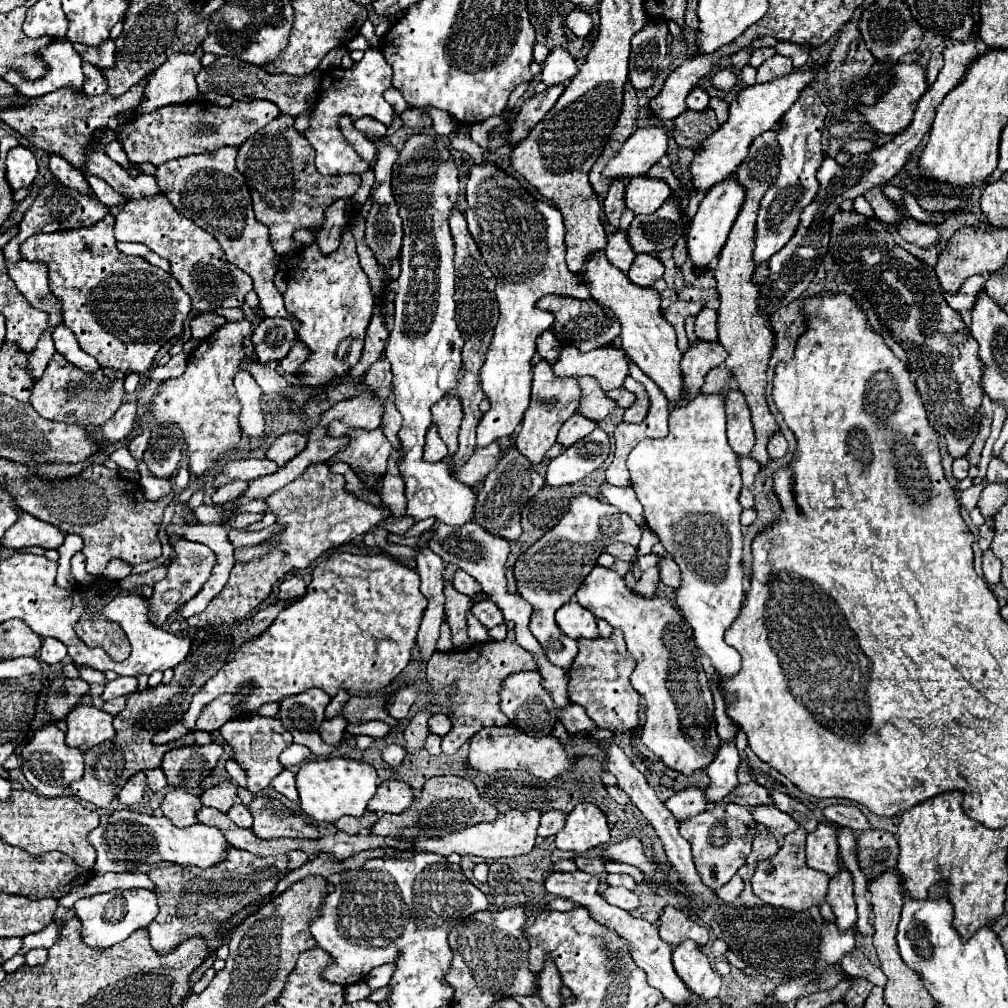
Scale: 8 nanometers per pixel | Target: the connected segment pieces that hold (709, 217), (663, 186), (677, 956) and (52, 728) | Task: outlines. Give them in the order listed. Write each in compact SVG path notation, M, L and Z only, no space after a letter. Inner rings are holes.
M729 177L729 179L721 181L719 185L713 185L707 191L705 199L699 203L697 215L693 217L689 233L687 233L687 253L689 253L689 259L695 269L699 269L699 271L707 269L707 265L711 265L719 257L719 251L723 251L723 243L727 241L731 225L743 203L743 197L745 197L743 193L745 193L743 187L739 183L735 183L735 179Z
M637 175L635 179L629 179L627 191L625 191L625 205L635 213L651 213L657 211L671 195L671 187L657 177L649 175Z
M685 939L679 947L673 947L673 967L685 985L699 993L703 1001L711 1003L717 999L721 988L721 977L711 969L707 955L695 941Z
M55 723L45 725L33 735L33 739L25 745L21 759L23 759L21 769L25 779L45 797L63 795L71 781L83 777L83 753L77 747L67 747L65 733Z

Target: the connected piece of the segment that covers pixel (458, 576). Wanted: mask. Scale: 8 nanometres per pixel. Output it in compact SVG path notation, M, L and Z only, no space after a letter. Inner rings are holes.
M459 569L453 573L453 587L455 587L459 593L469 595L469 597L473 597L475 593L481 591L479 583L475 583L475 579L471 579L471 575L467 575L467 573L459 571Z

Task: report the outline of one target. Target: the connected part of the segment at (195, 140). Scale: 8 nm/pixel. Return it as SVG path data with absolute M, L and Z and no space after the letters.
M205 99L193 103L173 103L159 107L159 111L153 111L151 115L139 115L133 123L119 125L119 137L131 163L153 163L159 167L165 161L215 151L223 145L239 147L247 137L271 123L277 115L279 107L271 101L233 101L231 107L219 107Z

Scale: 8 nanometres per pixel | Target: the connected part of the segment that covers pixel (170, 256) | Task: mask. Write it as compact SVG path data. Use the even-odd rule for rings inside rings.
M157 193L151 199L127 201L115 221L115 239L145 243L151 251L165 257L171 263L171 275L193 301L193 315L211 313L217 307L241 307L245 303L245 295L253 291L251 277L245 271L239 271L239 267L231 267L231 263L227 263L219 241L191 223L185 215L179 215L163 193Z

